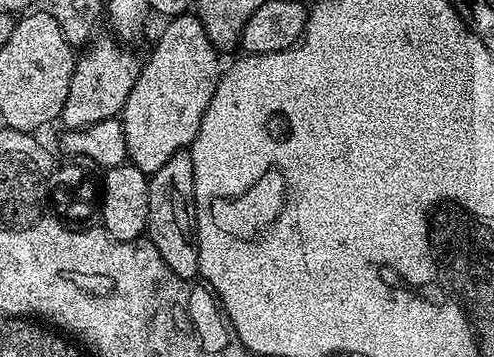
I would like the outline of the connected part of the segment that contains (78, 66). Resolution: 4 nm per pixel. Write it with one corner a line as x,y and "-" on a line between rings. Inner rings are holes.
112,36
101,37
94,37
84,51
86,54
82,58
80,55
76,59
73,75
71,76
71,88
67,88
67,104
63,104
63,112
59,119
60,125
65,125
64,129
66,131
84,130
91,122
118,117
121,111
125,109
127,96
131,96
131,88
141,71
142,63
139,58
137,62
136,56
129,51
132,49
126,48

